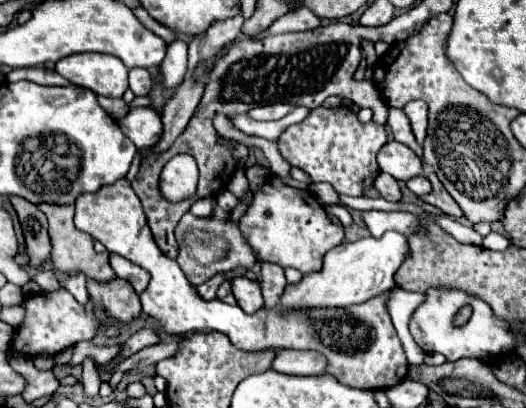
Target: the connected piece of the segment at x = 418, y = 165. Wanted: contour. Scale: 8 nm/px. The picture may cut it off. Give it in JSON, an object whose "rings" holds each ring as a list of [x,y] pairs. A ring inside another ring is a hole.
{"rings":[[[386,142],[378,152],[378,164],[382,172],[402,182],[424,174],[422,160],[400,142]]]}

